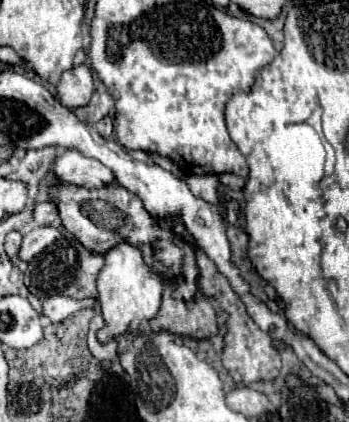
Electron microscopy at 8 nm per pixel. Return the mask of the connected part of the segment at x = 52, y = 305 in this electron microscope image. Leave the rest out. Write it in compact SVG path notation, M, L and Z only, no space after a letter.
M55 295L43 301L43 311L45 317L49 317L53 323L63 321L65 317L81 311L81 309L97 309L99 307L99 299L97 297L83 297L83 299L75 299L69 295Z

